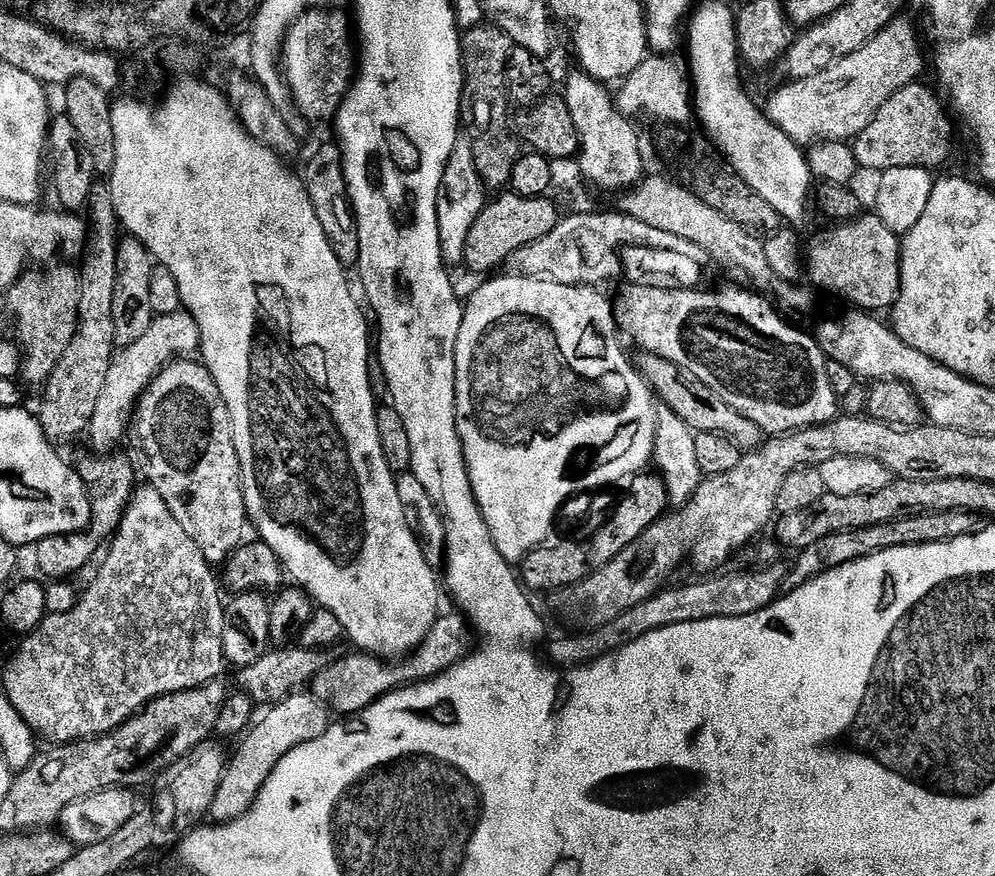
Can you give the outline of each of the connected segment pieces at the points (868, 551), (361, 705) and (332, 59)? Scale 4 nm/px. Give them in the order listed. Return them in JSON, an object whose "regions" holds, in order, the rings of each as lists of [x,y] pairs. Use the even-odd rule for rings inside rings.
{"regions":[[[[927,512],[921,516],[904,516],[900,520],[891,520],[878,526],[866,526],[858,530],[842,530],[838,534],[830,534],[799,553],[796,560],[796,572],[801,581],[809,581],[822,572],[829,572],[831,568],[846,566],[855,560],[867,556],[876,556],[882,550],[903,548],[919,544],[933,544],[946,542],[954,538],[973,535],[977,531],[978,520],[971,512]]],[[[441,615],[432,628],[431,634],[413,652],[393,662],[371,654],[355,654],[345,660],[333,659],[314,677],[310,685],[311,695],[328,705],[333,713],[359,714],[370,704],[375,704],[381,696],[426,680],[432,680],[442,672],[447,672],[456,664],[468,659],[473,651],[474,628],[463,615]]],[[[313,10],[305,13],[289,29],[282,46],[282,68],[286,73],[287,87],[301,112],[313,121],[314,119],[331,121],[344,105],[344,100],[347,99],[348,92],[351,91],[358,76],[358,40],[354,35],[353,21],[350,16],[348,21],[346,12],[344,10]]]]}

